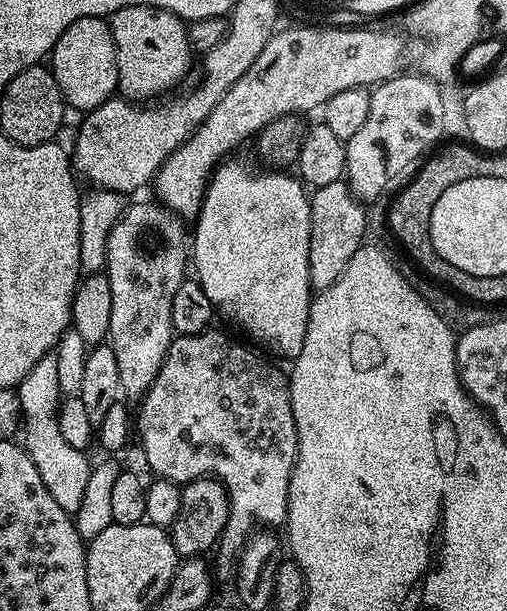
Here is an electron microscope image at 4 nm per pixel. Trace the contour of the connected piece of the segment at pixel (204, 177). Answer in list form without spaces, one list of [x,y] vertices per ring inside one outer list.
[[[294,25],[296,27],[283,26],[275,30],[274,35],[264,45],[260,57],[248,65],[248,73],[220,97],[216,109],[208,113],[208,117],[202,122],[170,156],[168,161],[160,168],[152,180],[152,188],[156,194],[157,202],[163,207],[173,211],[183,220],[190,221],[197,216],[202,209],[202,202],[206,196],[206,189],[211,175],[214,174],[219,163],[227,158],[226,155],[233,147],[238,147],[246,138],[257,136],[262,128],[267,127],[272,121],[276,121],[285,115],[301,116],[302,111],[314,111],[325,108],[326,102],[336,93],[344,93],[344,89],[356,89],[364,87],[373,88],[380,83],[387,83],[395,75],[403,74],[406,63],[406,43],[398,35],[390,31],[369,31],[369,26],[358,27],[310,27],[311,25]]]

